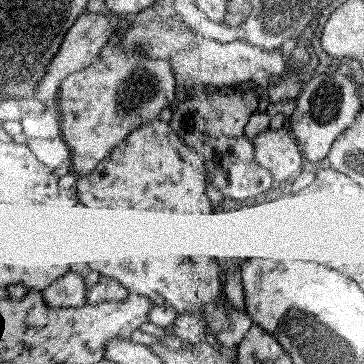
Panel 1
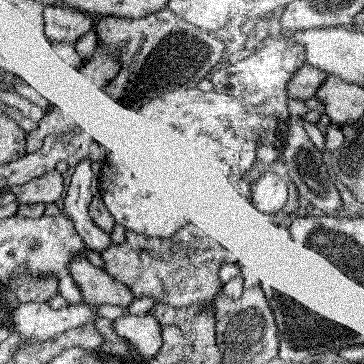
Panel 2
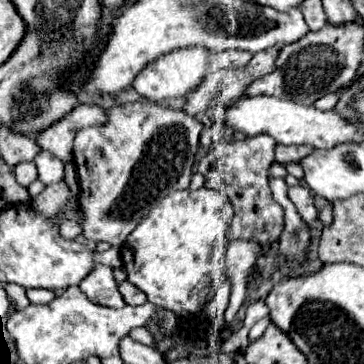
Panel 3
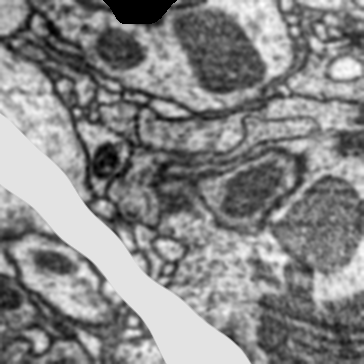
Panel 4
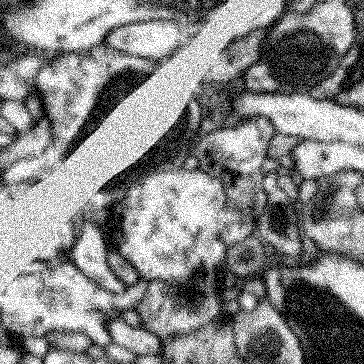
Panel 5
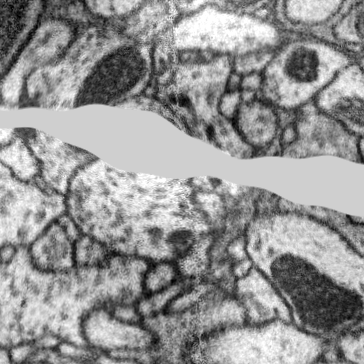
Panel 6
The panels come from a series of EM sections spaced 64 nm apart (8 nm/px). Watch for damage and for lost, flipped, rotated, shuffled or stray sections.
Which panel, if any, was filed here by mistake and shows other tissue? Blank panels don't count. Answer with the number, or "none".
4

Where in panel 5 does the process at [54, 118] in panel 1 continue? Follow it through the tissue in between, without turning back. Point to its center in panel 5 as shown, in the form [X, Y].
[17, 114]

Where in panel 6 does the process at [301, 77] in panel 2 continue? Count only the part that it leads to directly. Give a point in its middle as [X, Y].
[242, 66]

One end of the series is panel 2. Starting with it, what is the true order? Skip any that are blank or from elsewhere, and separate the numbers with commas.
2, 5, 3, 6, 1

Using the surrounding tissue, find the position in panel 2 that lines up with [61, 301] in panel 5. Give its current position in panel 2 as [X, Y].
[43, 255]

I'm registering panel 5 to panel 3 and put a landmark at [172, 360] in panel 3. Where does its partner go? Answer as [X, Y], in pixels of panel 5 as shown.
[170, 338]

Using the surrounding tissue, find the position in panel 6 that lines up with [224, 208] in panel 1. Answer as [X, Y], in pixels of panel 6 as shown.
[218, 204]

